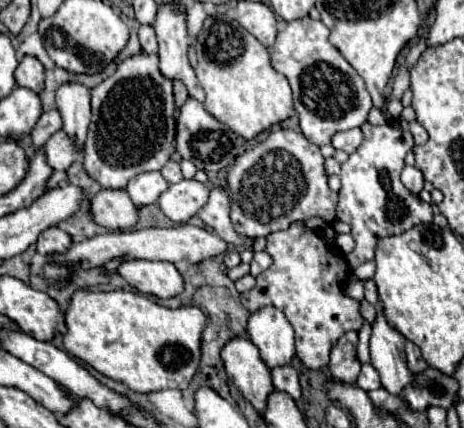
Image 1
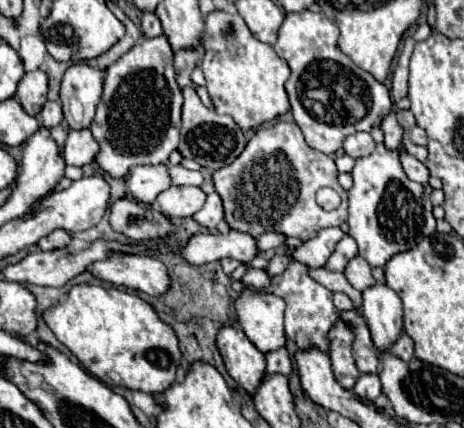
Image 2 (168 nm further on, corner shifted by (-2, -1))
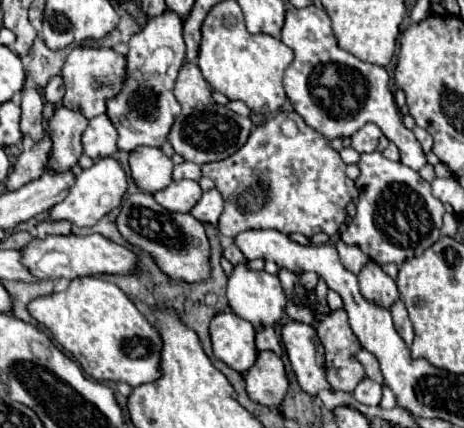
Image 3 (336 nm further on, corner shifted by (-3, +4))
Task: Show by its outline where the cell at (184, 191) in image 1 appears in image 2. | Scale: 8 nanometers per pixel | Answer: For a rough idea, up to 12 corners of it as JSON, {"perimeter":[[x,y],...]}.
{"perimeter":[[170,186],[156,198],[162,214],[184,218],[204,206],[196,186]]}

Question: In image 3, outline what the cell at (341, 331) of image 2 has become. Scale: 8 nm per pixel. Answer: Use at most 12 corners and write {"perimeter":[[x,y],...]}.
{"perimeter":[[347,313],[315,329],[325,347],[329,385],[353,391],[365,373]]}

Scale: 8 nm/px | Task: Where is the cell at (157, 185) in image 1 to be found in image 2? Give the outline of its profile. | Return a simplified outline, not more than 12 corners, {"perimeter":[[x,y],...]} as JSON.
{"perimeter":[[166,164],[132,166],[126,184],[152,204],[170,186]]}

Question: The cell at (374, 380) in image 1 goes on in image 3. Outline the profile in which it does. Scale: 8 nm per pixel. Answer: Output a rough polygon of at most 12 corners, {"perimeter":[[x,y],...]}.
{"perimeter":[[367,377],[353,397],[363,405],[379,405],[381,385]]}

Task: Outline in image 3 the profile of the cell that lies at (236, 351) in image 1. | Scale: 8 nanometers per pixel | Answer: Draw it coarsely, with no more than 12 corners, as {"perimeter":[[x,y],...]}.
{"perimeter":[[235,313],[211,321],[213,353],[239,373],[257,361],[255,329]]}

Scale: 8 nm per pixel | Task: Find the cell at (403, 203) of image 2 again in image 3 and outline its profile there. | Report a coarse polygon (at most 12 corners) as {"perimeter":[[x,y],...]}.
{"perimeter":[[363,153],[341,241],[395,265],[441,237],[417,171]]}

